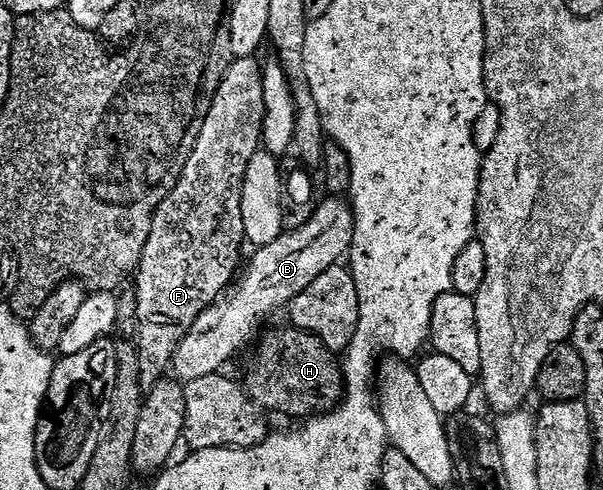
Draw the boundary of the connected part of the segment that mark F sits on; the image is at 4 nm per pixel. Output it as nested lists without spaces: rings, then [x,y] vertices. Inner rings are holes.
[[[257,56],[234,58],[227,69],[227,73],[220,79],[220,87],[212,99],[212,107],[204,119],[202,130],[196,139],[196,147],[192,151],[192,155],[188,159],[188,163],[176,183],[176,187],[167,195],[164,203],[158,205],[158,210],[154,212],[152,231],[148,235],[148,243],[144,247],[144,255],[140,259],[136,270],[136,278],[138,277],[138,286],[136,286],[138,295],[138,319],[136,322],[138,345],[136,344],[136,352],[138,355],[138,366],[140,367],[140,383],[144,387],[154,385],[167,376],[174,359],[174,352],[178,350],[178,344],[184,339],[184,335],[192,327],[192,323],[196,323],[196,319],[206,310],[207,305],[214,304],[214,302],[230,288],[232,282],[235,280],[236,274],[239,272],[240,262],[243,260],[242,245],[244,246],[244,242],[246,241],[244,215],[242,214],[244,175],[248,171],[248,163],[252,159],[252,155],[256,155],[260,151],[260,146],[262,145],[262,124],[264,123],[264,79],[262,78],[264,65],[261,60],[259,62],[258,60],[259,58]]]

